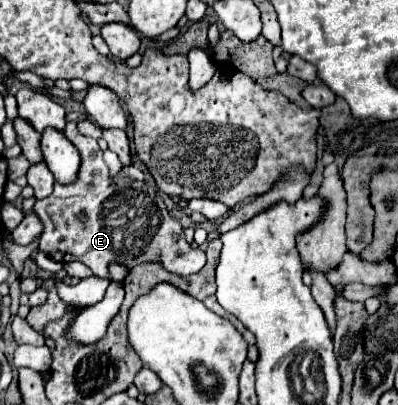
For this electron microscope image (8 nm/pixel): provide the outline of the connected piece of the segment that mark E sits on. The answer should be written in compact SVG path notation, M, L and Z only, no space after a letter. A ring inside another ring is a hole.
M76 122L66 124L64 136L80 152L82 164L72 184L56 182L54 192L34 204L34 212L44 224L40 236L42 252L62 264L78 260L102 278L108 276L110 262L120 262L128 268L142 262L160 262L166 270L180 276L194 274L206 264L204 250L192 248L186 242L184 228L168 214L152 184L138 180L122 182L120 174L110 180L98 142L80 134ZM78 214L84 214L84 218L78 218Z

